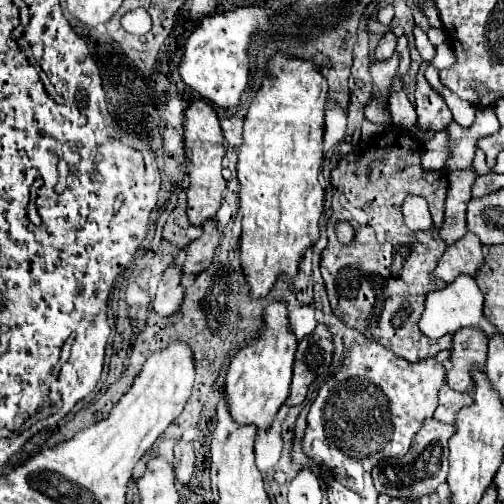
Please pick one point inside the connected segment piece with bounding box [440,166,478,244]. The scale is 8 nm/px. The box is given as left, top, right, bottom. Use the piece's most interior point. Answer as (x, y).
(459, 195)

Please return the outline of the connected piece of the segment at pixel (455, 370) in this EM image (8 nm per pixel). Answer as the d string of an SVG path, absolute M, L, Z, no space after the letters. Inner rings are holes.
M464 328L452 340L452 368L448 370L448 386L458 392L474 392L472 366L484 372L488 354L488 336L476 328Z

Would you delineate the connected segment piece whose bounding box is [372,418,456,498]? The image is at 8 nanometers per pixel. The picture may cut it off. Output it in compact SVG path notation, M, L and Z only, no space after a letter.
M434 418L426 420L422 430L412 440L412 446L408 454L402 458L390 458L382 460L372 470L372 480L378 492L388 494L392 498L422 498L426 494L432 494L442 482L446 482L448 474L448 440L456 432L454 426L442 424Z

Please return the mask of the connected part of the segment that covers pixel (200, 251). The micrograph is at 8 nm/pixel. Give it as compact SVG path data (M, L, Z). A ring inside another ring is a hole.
M208 220L202 226L202 236L194 242L188 244L186 250L186 262L182 264L184 274L200 274L202 270L206 270L212 264L214 258L214 250L220 244L222 232L218 230L218 222L216 220Z

